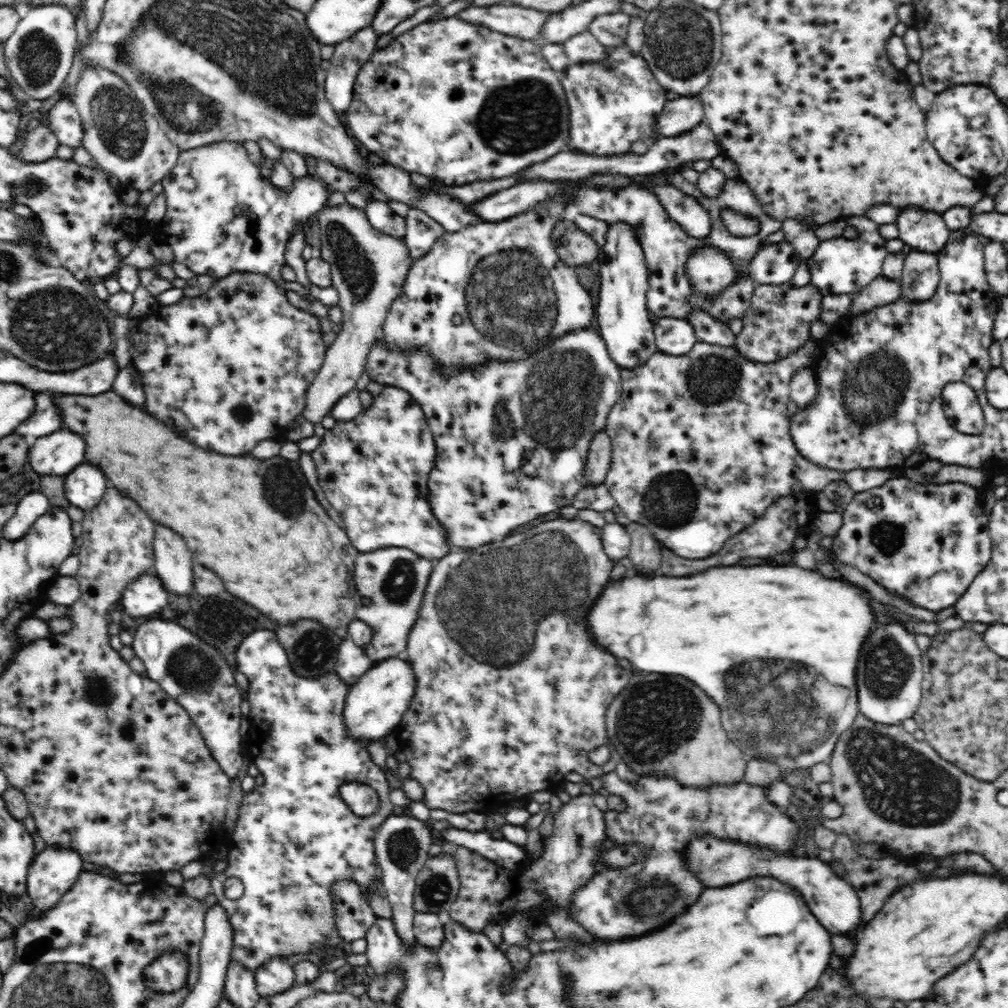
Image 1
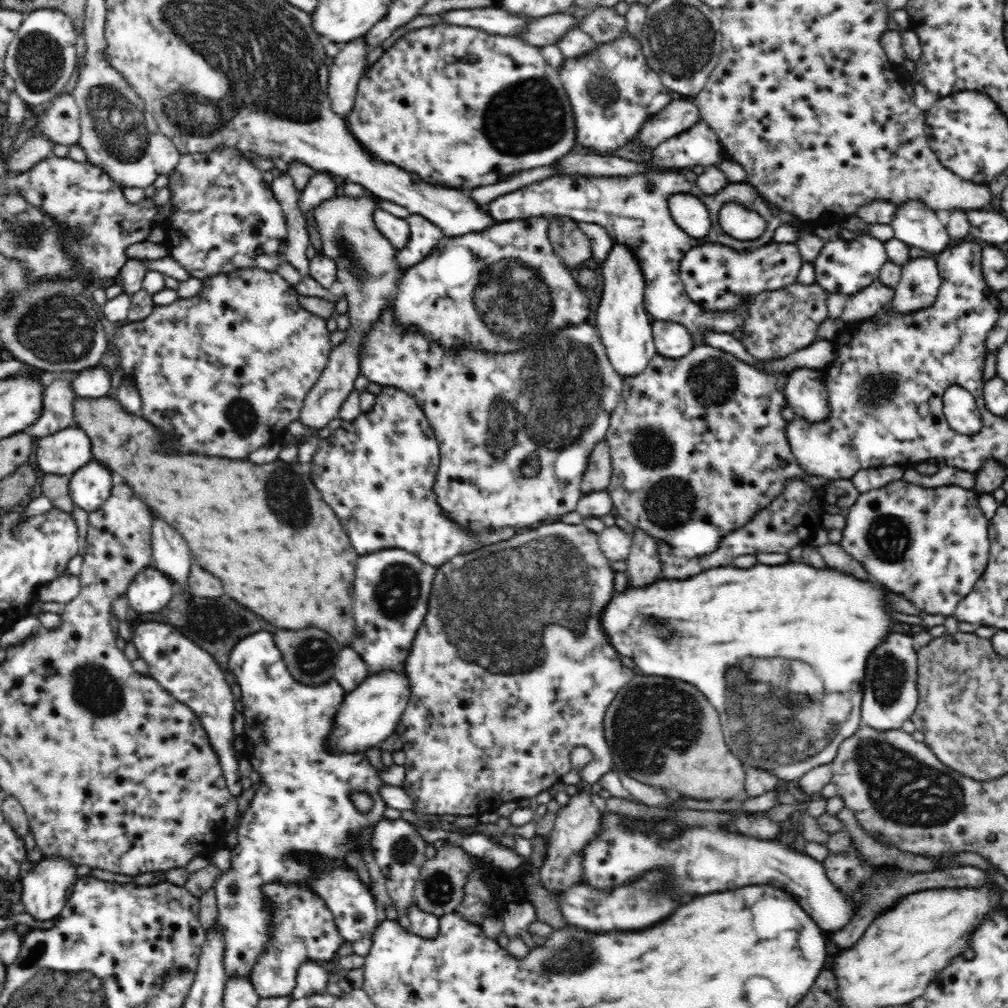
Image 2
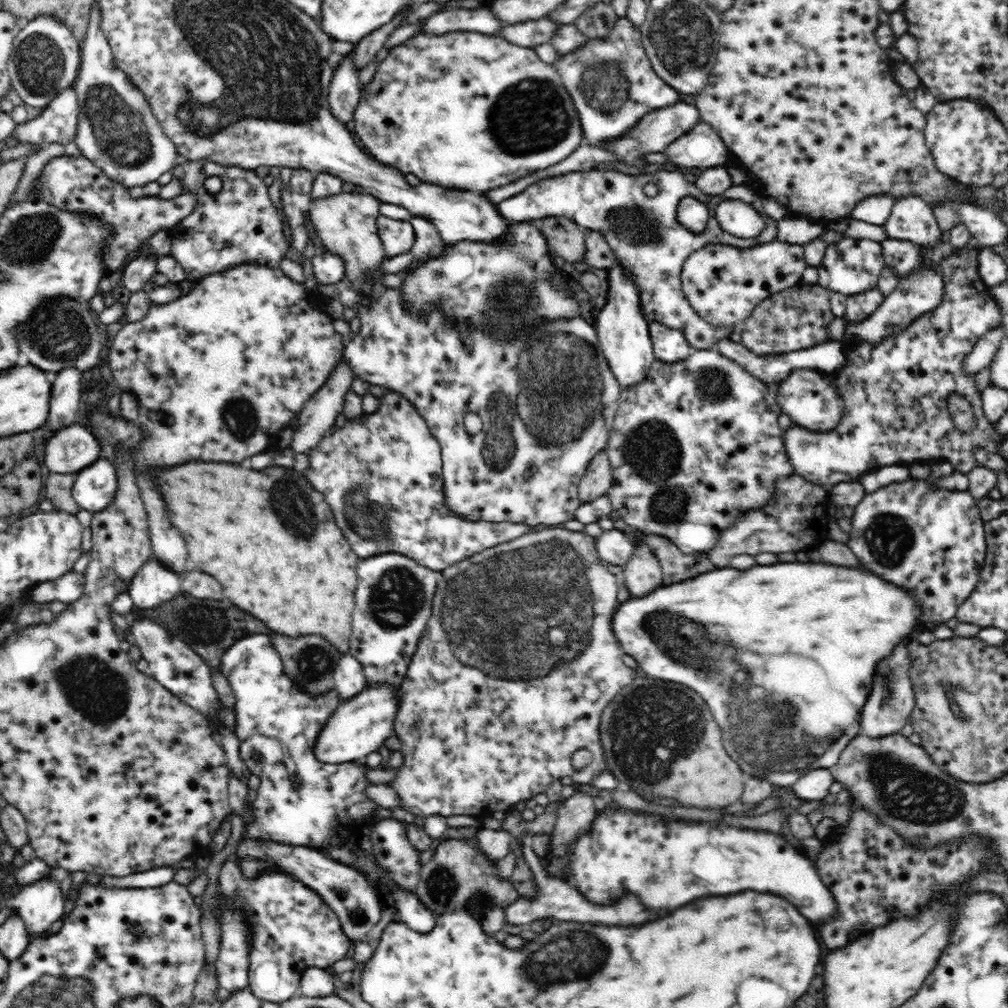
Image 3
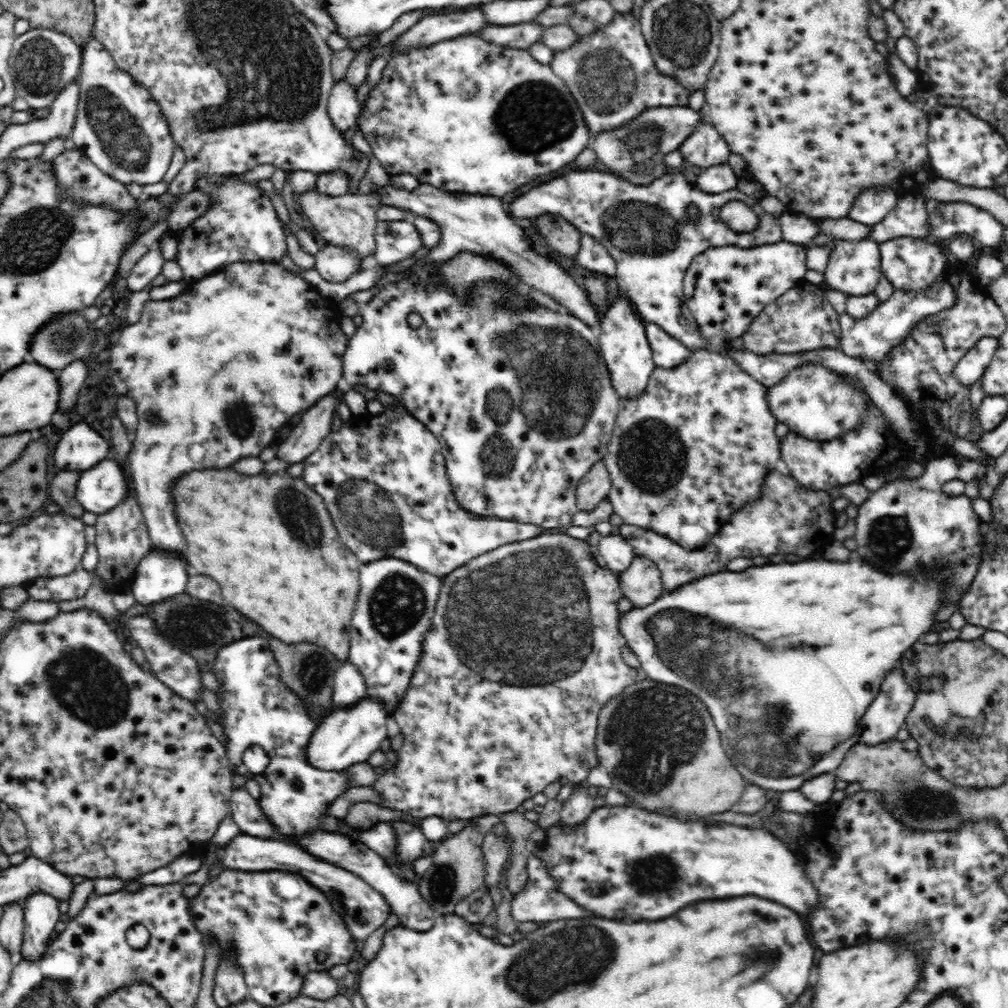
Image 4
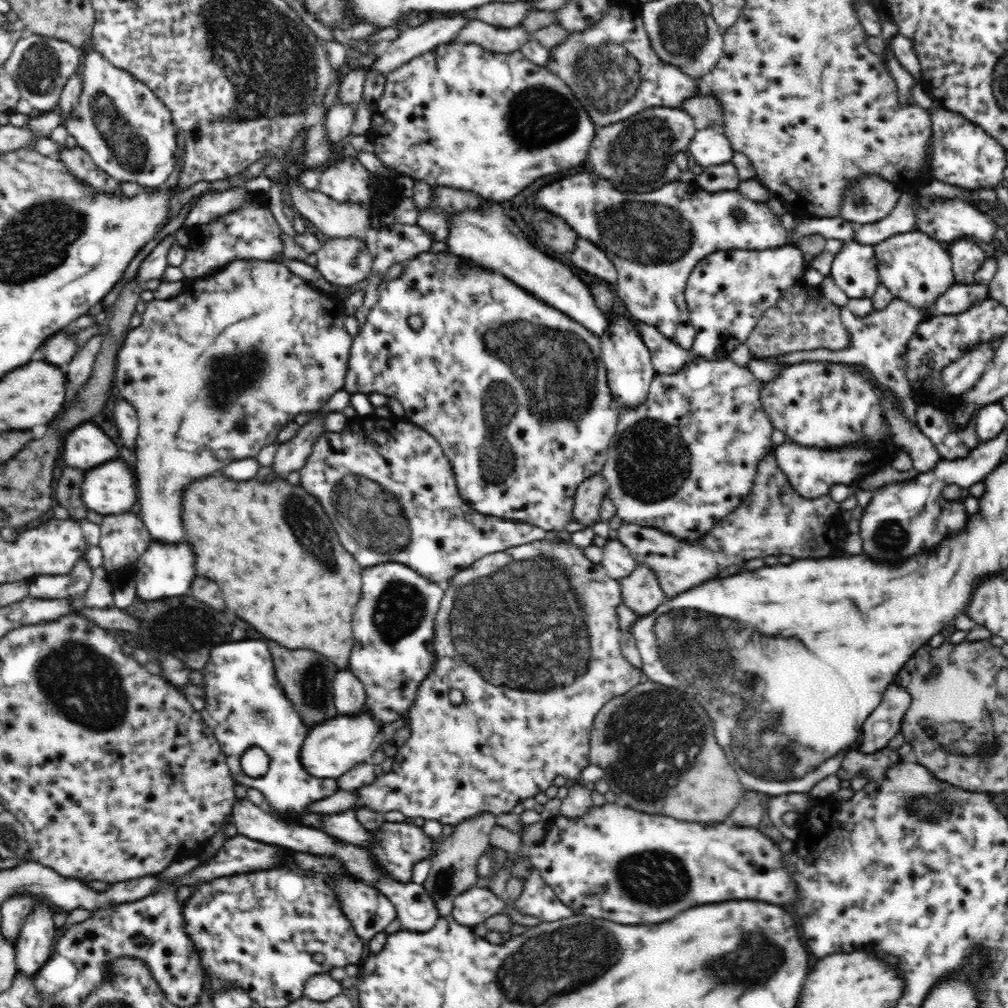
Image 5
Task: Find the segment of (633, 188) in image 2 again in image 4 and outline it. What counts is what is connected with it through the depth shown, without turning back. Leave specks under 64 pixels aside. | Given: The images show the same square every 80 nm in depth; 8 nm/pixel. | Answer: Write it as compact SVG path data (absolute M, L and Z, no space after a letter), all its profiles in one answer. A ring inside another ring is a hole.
M592 169L576 170L562 176L562 178L552 180L548 184L536 186L528 194L520 196L514 204L506 204L506 206L510 206L508 214L512 214L516 221L521 219L532 220L537 216L550 213L565 218L582 235L589 234L599 240L608 250L610 257L616 262L617 274L615 279L620 292L623 292L631 300L638 316L645 323L660 325L660 328L663 328L672 338L679 340L680 344L692 351L705 348L705 340L701 337L701 330L698 323L694 321L683 295L683 279L688 267L692 265L692 260L710 248L722 246L755 248L766 244L777 244L783 240L779 219L764 211L760 205L760 199L755 196L748 196L744 192L740 192L738 188L728 189L720 194L705 193L696 184L686 181L682 174L673 172L664 173L664 176L660 176L650 184L632 184L610 172ZM730 200L739 200L752 208L759 220L758 226L754 230L738 233L730 229L728 224L720 219L720 208L724 204L728 204ZM690 204L695 206L699 212L697 219L686 217L686 208Z

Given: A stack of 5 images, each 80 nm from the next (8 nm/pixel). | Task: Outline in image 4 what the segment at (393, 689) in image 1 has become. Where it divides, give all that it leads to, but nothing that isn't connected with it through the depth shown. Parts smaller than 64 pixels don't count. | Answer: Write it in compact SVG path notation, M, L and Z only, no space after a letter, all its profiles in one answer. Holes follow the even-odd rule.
M364 696L360 702L348 708L335 707L330 714L322 718L320 726L306 745L308 763L316 769L334 772L368 762L370 756L380 751L380 746L389 740L386 725L389 718L390 714L387 714L384 705L377 698L370 696Z

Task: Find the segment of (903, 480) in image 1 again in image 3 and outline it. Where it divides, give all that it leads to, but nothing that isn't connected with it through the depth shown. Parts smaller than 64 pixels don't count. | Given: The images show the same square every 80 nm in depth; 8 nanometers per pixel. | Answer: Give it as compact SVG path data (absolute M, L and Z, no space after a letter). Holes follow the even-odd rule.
M944 460L930 462L929 469L930 474L925 479L910 478L865 493L855 506L853 517L850 518L852 530L849 532L847 545L868 570L872 570L884 580L908 588L920 600L924 614L928 614L935 624L943 624L955 618L958 607L972 594L974 587L979 583L987 542L985 522L980 517L977 506L979 500L967 490L946 490L934 483L936 478L954 472L952 463Z

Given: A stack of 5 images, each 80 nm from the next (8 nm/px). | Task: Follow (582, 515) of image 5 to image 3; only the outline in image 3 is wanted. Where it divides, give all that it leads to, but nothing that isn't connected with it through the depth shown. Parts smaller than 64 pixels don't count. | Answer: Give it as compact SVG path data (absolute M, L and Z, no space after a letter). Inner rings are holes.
M602 450L592 458L587 471L580 479L578 487L580 502L591 502L598 496L606 495L612 483L613 476L609 458L605 450Z

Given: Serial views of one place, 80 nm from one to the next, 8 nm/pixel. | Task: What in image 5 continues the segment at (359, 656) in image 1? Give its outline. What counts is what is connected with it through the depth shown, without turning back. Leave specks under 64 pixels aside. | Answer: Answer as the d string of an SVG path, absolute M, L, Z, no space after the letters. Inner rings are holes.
M339 670L333 680L333 699L337 714L354 716L364 712L367 699L364 685L349 670Z

